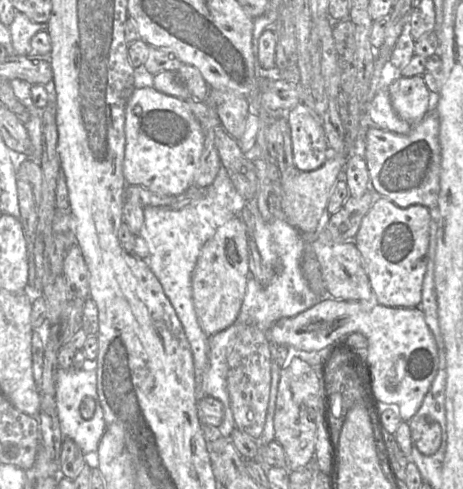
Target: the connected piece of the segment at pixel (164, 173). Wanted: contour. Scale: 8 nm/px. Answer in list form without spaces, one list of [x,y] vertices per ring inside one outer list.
[[[152,85],[137,86],[126,104],[125,137],[123,175],[128,185],[171,196],[192,186],[205,135],[186,100],[159,92]]]

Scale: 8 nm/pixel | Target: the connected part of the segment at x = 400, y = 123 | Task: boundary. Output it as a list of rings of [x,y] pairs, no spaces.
[[[377,89],[370,104],[370,120],[372,126],[402,135],[409,134],[413,127],[394,111],[388,89]]]

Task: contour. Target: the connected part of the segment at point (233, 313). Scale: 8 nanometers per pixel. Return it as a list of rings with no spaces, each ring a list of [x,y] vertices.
[[[234,216],[219,227],[201,249],[192,272],[192,299],[198,323],[209,337],[225,330],[237,319],[250,276],[245,224]]]

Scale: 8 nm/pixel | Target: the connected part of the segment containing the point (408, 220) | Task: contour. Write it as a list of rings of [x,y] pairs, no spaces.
[[[377,197],[363,218],[356,235],[358,248],[374,295],[380,305],[417,308],[429,259],[430,211],[423,205],[400,208],[385,197]]]

